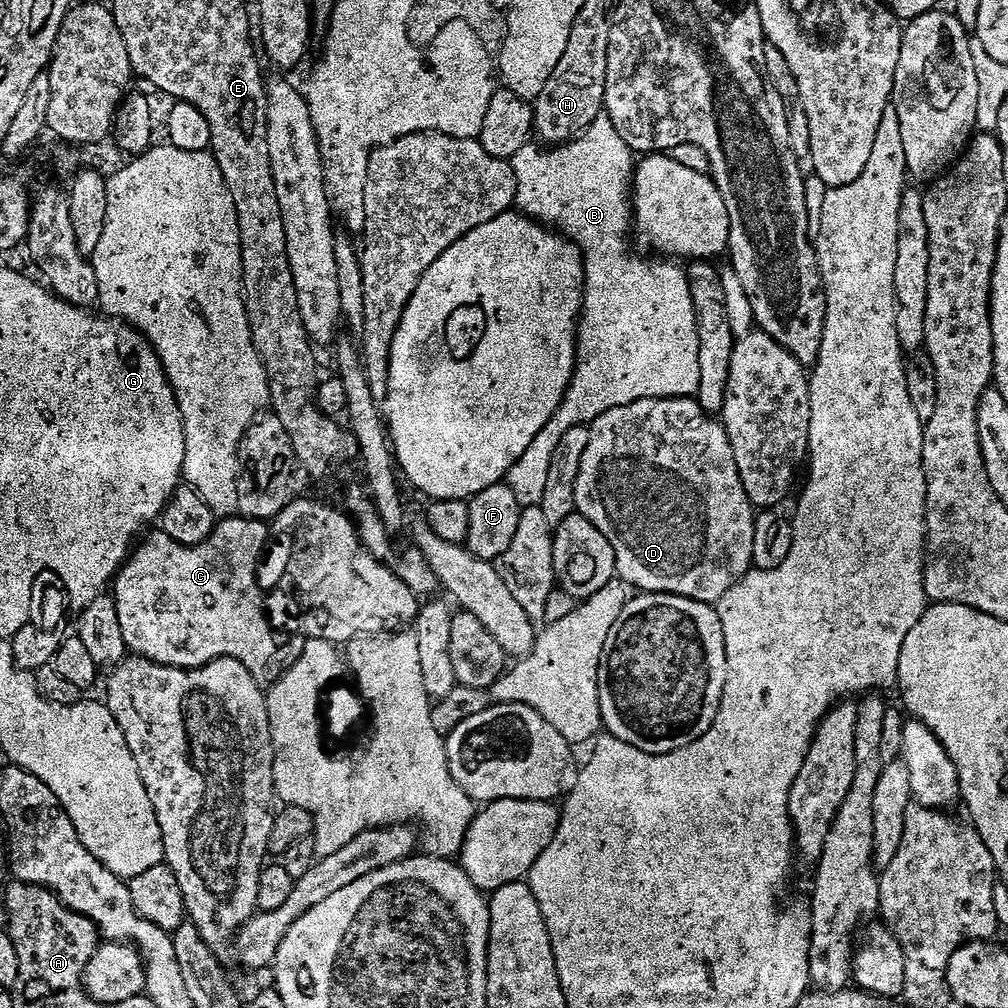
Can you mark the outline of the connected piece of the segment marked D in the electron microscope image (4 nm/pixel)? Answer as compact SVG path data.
M677 396L674 400L639 400L630 406L618 406L592 421L588 428L589 441L582 454L576 482L576 509L610 542L616 555L616 571L619 579L641 593L669 592L671 596L685 596L703 604L715 605L724 597L726 590L735 588L737 582L753 571L754 526L757 513L742 486L738 466L734 462L734 450L730 446L728 431L719 419L704 412L696 398Z

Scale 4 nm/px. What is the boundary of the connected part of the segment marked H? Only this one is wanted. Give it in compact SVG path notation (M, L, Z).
M580 12L570 30L570 42L562 62L550 74L542 94L534 102L534 132L548 146L563 146L587 133L588 127L605 111L604 91L608 81L608 51L612 33L611 16L583 16Z

